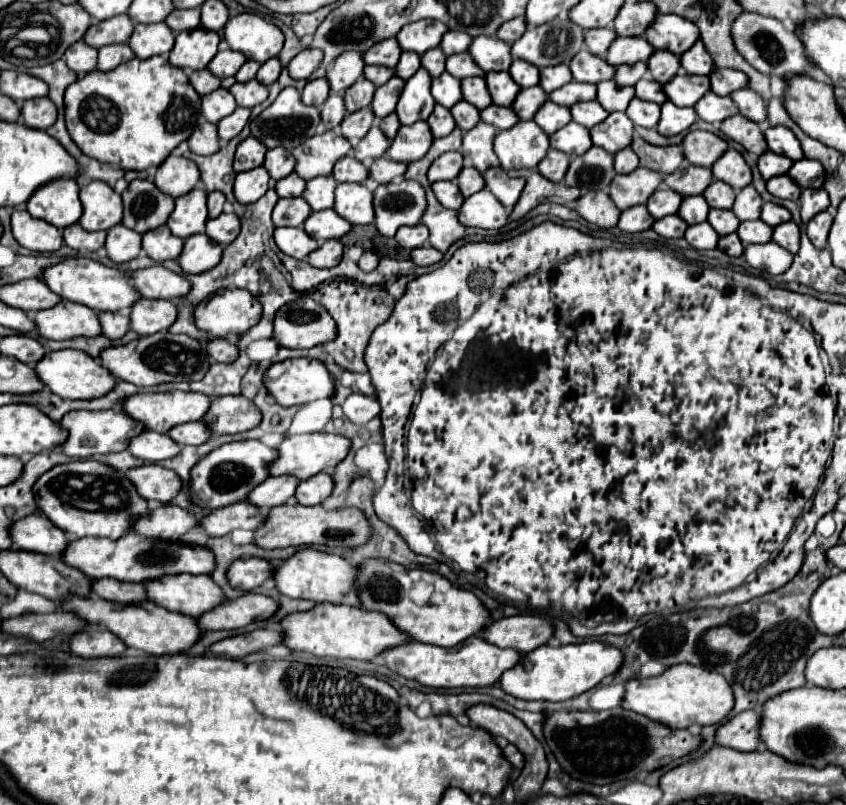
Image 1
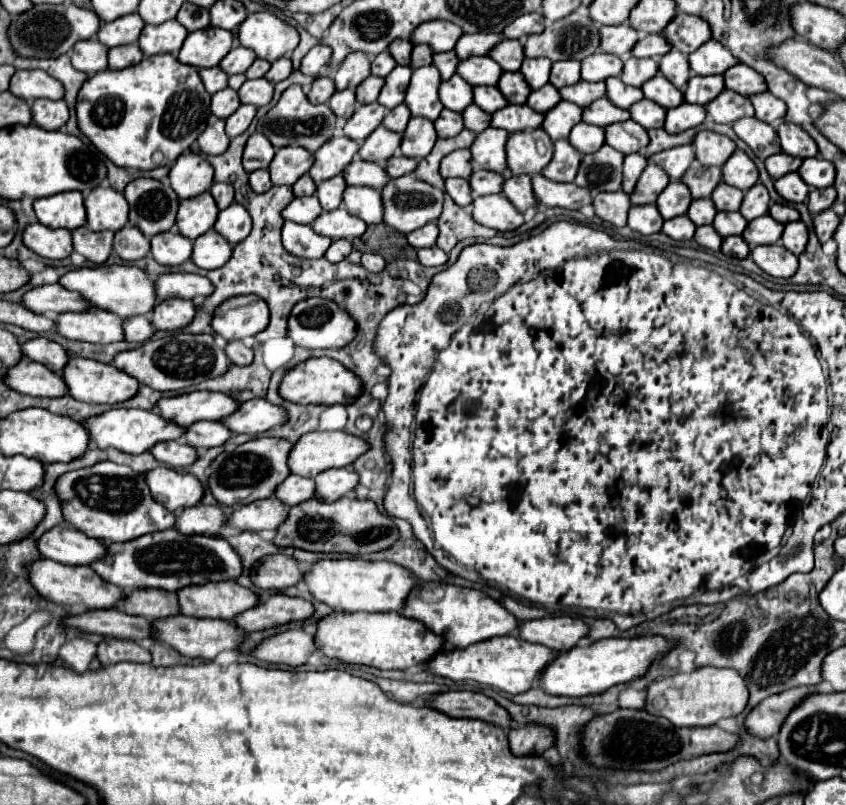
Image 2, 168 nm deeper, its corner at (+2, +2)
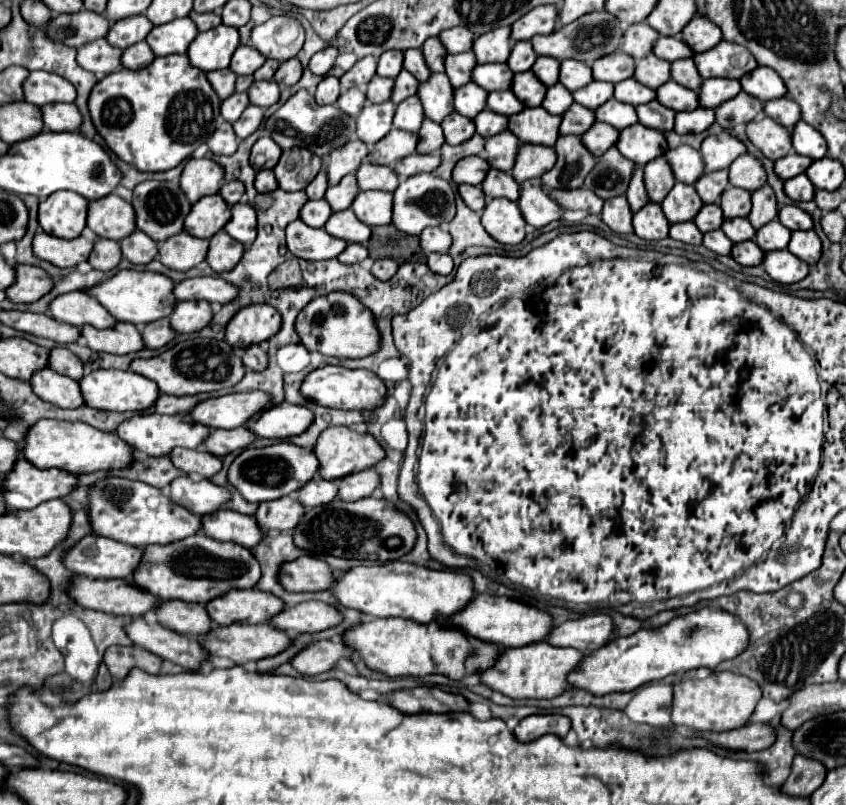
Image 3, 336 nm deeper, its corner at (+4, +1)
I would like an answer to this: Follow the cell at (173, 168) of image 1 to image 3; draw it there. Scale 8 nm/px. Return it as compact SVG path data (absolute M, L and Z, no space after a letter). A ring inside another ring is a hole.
M189 159L183 175L181 175L181 187L185 189L185 195L191 203L197 203L201 197L215 195L221 189L223 183L223 167L215 163L213 159Z

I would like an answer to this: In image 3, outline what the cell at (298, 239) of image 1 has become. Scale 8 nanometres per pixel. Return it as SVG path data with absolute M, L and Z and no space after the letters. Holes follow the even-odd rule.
M301 219L287 225L287 247L299 259L333 259L345 249L345 245L347 241L329 235L325 229L313 229Z

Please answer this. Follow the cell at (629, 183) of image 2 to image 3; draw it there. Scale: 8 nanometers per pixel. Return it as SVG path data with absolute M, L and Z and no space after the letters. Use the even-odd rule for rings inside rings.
M637 167L633 173L633 181L629 183L629 189L627 189L627 201L633 211L639 211L643 205L649 203L647 189L643 185L643 169L641 167Z

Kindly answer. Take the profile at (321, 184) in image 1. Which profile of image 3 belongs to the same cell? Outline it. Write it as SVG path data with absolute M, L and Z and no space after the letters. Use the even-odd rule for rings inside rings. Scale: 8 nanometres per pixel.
M351 173L351 175L343 177L339 185L329 187L327 193L325 193L325 199L329 201L329 205L331 205L333 211L345 211L345 209L351 207L353 199L357 197L357 193L359 193L357 177Z

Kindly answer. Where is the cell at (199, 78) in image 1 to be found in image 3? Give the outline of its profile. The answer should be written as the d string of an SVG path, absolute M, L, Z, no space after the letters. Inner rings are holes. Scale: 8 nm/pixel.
M219 69L219 71L209 71L207 73L209 83L213 85L213 89L217 91L217 95L221 99L227 99L235 93L235 79L237 75L231 69Z

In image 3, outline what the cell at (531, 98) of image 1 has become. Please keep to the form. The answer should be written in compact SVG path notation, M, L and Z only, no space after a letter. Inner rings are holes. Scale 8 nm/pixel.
M557 83L557 85L553 85L553 87L547 89L547 97L543 101L543 107L549 113L563 115L571 105L573 105L573 95L571 95L569 89L565 89L565 85Z

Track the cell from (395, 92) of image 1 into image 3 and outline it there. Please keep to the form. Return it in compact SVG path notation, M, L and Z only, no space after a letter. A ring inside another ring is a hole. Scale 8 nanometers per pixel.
M403 69L403 71L397 75L397 79L395 79L395 89L393 89L391 101L393 101L395 105L399 105L399 103L401 103L403 99L407 99L409 95L415 95L417 89L419 89L419 81L417 81L409 71Z

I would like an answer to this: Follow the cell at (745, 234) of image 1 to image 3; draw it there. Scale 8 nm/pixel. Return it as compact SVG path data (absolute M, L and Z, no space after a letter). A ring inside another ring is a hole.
M771 221L769 225L761 227L755 235L755 243L763 249L763 251L779 251L785 249L791 241L791 231L785 229L779 221Z

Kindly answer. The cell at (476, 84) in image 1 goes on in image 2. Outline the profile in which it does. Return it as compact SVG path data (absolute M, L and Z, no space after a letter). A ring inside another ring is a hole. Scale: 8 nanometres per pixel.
M473 86L473 102L485 112L495 112L507 104L495 86Z

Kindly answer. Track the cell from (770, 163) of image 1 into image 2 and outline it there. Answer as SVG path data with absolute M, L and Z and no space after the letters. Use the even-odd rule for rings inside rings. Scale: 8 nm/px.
M783 152L773 154L773 156L769 156L769 158L765 160L765 168L767 168L767 172L769 172L769 176L771 176L773 180L777 180L779 176L785 176L785 174L789 174L789 172L795 172L795 170L799 168L799 164L801 164L801 158L787 156L787 154L783 154Z

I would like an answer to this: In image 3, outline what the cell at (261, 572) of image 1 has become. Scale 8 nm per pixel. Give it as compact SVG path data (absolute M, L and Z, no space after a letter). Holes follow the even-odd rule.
M303 555L281 567L281 585L289 591L327 591L335 585L337 575L319 557Z

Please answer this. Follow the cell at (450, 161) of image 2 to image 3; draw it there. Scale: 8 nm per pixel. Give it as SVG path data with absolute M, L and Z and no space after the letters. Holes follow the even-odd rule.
M465 157L461 159L453 169L453 181L455 183L467 183L467 185L481 185L485 179L485 173L489 171L489 163L483 157Z

